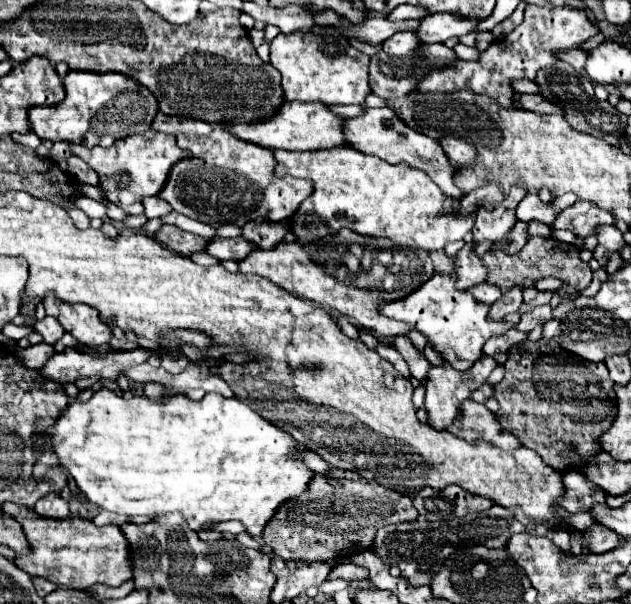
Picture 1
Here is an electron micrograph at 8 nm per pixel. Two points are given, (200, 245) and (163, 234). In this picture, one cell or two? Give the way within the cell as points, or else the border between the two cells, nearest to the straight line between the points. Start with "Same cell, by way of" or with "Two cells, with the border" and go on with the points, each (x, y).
Same cell, by way of (181, 247)

